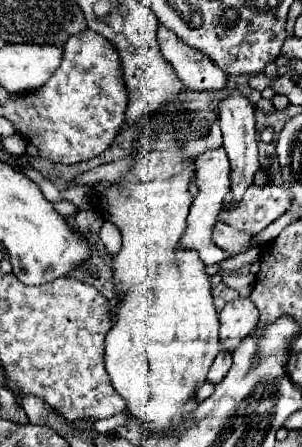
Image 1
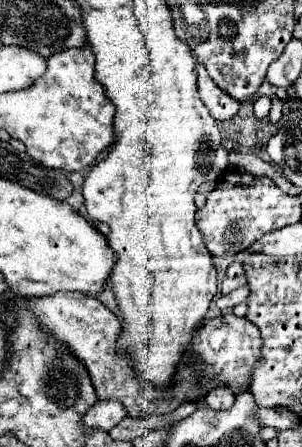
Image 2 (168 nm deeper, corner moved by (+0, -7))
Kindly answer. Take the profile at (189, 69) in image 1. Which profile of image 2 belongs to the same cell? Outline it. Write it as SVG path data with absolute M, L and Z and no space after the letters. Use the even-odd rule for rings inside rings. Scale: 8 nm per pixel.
M198 63L196 65L196 75L198 75L198 93L204 105L208 107L210 115L216 119L230 119L238 113L240 103L234 101L230 95L226 95L220 87L214 85L214 81L208 77L206 69Z

